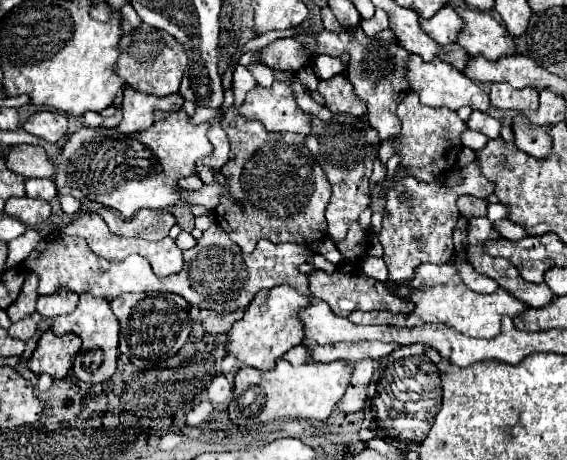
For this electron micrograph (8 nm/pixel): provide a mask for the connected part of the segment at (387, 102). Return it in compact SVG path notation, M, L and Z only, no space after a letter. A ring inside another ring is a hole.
M362 26L346 28L342 32L332 32L332 30L322 28L316 34L316 44L312 48L308 48L308 58L314 60L320 54L328 54L334 58L340 58L344 54L350 56L346 76L348 76L350 84L356 88L356 92L360 94L360 98L366 100L366 104L368 104L366 116L368 116L370 126L374 126L378 130L380 140L386 140L386 138L392 138L392 134L398 134L400 122L396 116L396 106L410 92L410 84L406 80L406 72L408 72L406 64L410 60L410 52L398 44L398 38L394 36L394 32L388 28L370 38L364 34Z

